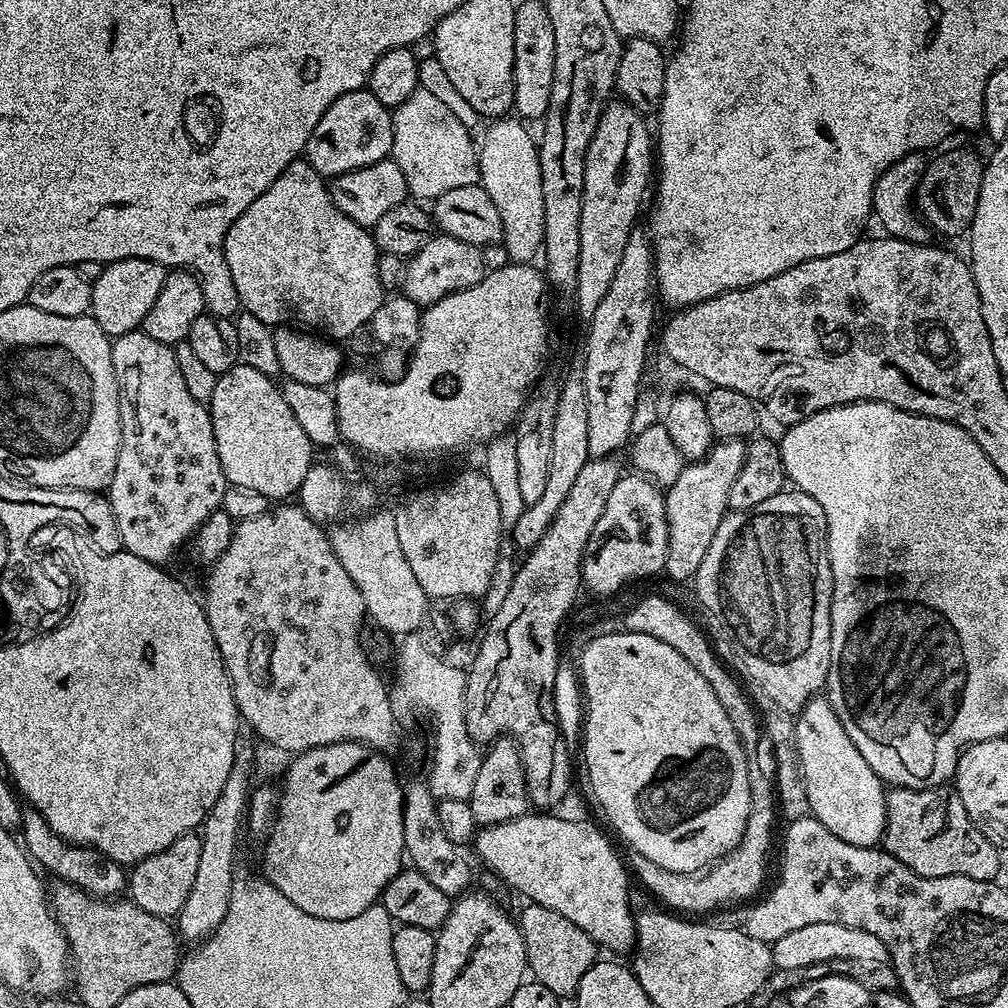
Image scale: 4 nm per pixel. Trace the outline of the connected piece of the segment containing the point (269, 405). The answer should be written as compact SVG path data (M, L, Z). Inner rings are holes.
M238 362L230 370L217 375L214 394L206 407L214 426L214 442L218 446L218 458L222 462L224 477L233 489L245 488L248 492L257 492L260 496L276 500L272 502L280 502L299 493L303 479L314 465L314 445L301 426L298 426L293 411L286 404L273 377L253 366Z

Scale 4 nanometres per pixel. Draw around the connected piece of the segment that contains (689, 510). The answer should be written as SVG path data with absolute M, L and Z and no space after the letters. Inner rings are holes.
M721 439L713 443L708 455L701 460L685 463L682 474L667 485L664 509L668 523L668 553L664 572L670 579L691 581L698 566L702 566L702 558L706 558L706 550L710 550L710 542L714 542L714 534L729 511L730 486L734 486L747 453L743 439Z

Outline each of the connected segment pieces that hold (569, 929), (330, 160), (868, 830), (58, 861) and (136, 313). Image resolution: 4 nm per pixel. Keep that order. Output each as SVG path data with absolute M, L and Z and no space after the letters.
M531 902L523 905L525 908L518 915L520 933L526 946L528 972L537 984L546 986L556 996L561 998L575 997L578 982L582 982L582 974L590 970L590 966L598 959L598 945L570 918L562 918L558 910L546 910L546 906Z
M367 90L342 94L322 114L314 134L310 134L306 159L325 178L389 159L392 150L392 112Z
M813 698L795 717L796 756L804 776L809 813L830 834L838 834L850 846L875 848L883 841L886 826L886 785L870 770L870 762L858 754L850 734L842 730L838 714L827 698Z
M29 807L23 809L23 832L22 847L24 851L41 869L46 868L52 875L57 876L55 878L57 881L72 884L84 892L89 892L91 896L101 898L119 897L127 889L128 878L121 865L109 860L95 848L65 843L53 828L49 828L46 818L42 818L42 814L36 809Z
M126 258L105 264L98 282L92 284L90 315L109 338L137 331L143 325L146 314L150 314L150 306L154 306L154 298L158 298L158 290L162 290L165 275L163 264L142 258Z

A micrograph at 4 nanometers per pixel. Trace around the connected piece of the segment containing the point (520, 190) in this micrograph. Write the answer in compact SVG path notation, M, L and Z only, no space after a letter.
M496 118L491 121L492 124L484 132L484 141L481 139L478 144L478 151L480 154L480 182L479 184L484 187L486 194L490 194L490 199L493 200L494 206L498 206L498 214L502 218L504 223L504 235L502 237L502 243L506 246L508 251L508 259L514 264L527 264L529 262L535 261L541 255L542 249L544 247L544 207L542 206L542 170L540 169L540 149L538 147L537 141L532 140L532 136L523 128L525 125L521 123L519 119L516 118Z

